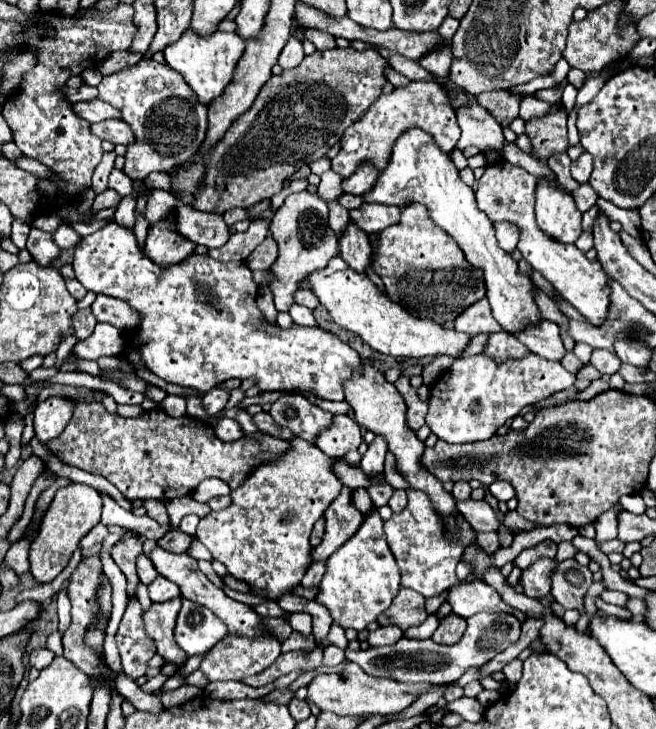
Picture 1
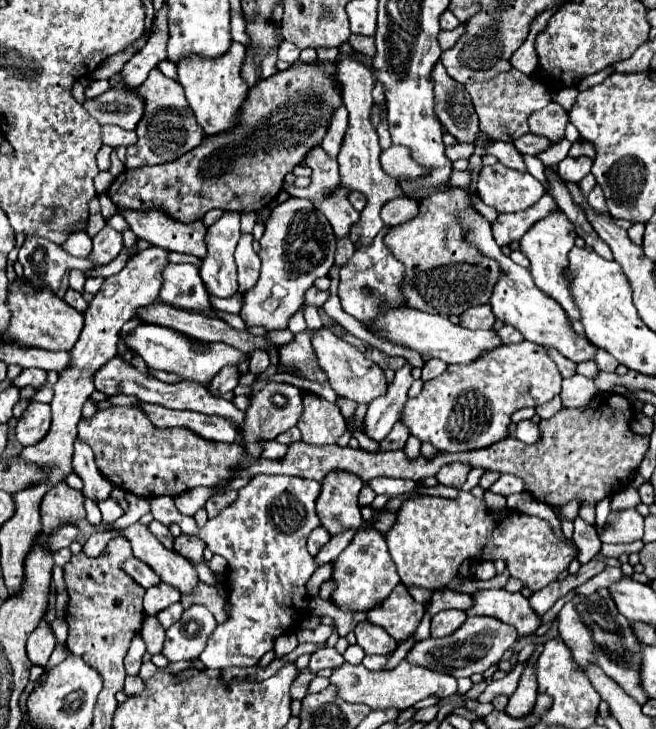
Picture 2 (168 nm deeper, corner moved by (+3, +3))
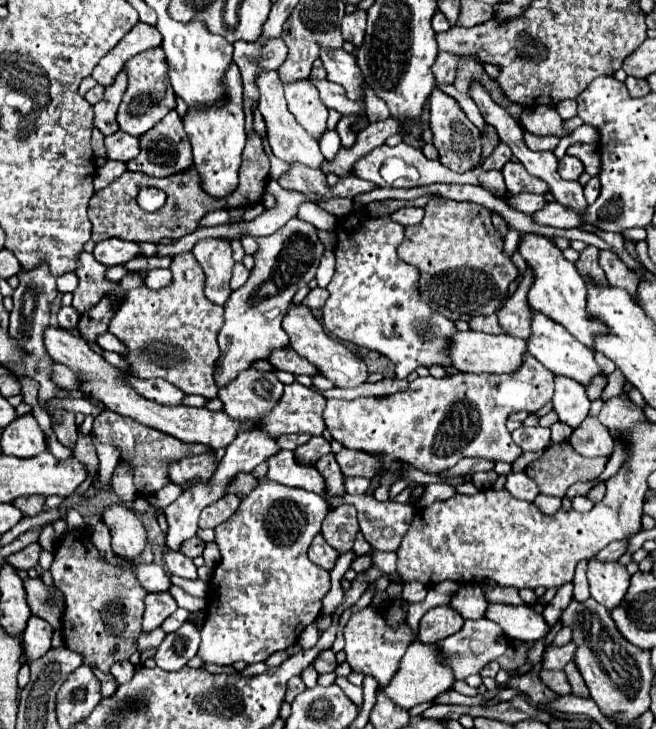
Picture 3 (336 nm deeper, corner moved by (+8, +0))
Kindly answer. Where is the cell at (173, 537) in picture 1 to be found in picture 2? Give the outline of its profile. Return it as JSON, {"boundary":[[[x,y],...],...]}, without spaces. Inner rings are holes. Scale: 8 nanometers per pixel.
{"boundary":[[[181,534],[175,538],[175,550],[189,558],[191,562],[203,562],[203,550],[205,550],[205,544],[201,538],[197,536],[187,536],[187,534]]]}

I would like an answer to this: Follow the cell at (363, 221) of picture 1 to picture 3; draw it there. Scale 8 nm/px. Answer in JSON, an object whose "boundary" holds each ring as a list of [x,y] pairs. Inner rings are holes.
{"boundary":[[[402,207],[402,209],[398,209],[398,211],[394,211],[390,215],[392,221],[396,221],[396,223],[400,223],[404,227],[406,225],[418,225],[422,221],[422,217],[424,217],[422,207]]]}

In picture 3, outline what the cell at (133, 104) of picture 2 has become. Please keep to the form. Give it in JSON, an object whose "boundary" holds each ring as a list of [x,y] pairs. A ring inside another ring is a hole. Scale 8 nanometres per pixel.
{"boundary":[[[148,49],[138,53],[126,63],[126,69],[134,69],[134,99],[122,101],[116,113],[116,121],[120,131],[140,137],[146,129],[154,127],[154,121],[160,121],[170,109],[176,107],[174,89],[170,89],[170,79],[166,77],[166,61],[162,57],[162,49]]]}

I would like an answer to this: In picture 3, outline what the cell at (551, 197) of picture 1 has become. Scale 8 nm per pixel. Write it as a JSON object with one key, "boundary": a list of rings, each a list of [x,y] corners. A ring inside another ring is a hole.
{"boundary":[[[522,233],[520,237],[520,255],[526,259],[528,267],[532,269],[532,285],[528,291],[528,303],[534,305],[540,313],[548,313],[550,319],[564,325],[578,341],[592,347],[594,333],[604,333],[606,327],[600,321],[590,321],[586,313],[586,285],[580,277],[574,263],[570,263],[562,251],[556,247],[556,243],[550,237],[538,235],[538,233]]]}

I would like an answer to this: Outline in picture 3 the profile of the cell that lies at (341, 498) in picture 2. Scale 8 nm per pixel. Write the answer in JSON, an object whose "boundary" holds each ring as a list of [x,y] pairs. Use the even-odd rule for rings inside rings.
{"boundary":[[[326,455],[326,457],[322,457],[322,459],[318,461],[316,469],[318,469],[318,471],[320,471],[320,475],[324,477],[328,499],[346,495],[346,489],[344,489],[344,475],[342,475],[340,465],[336,463],[334,455]]]}

